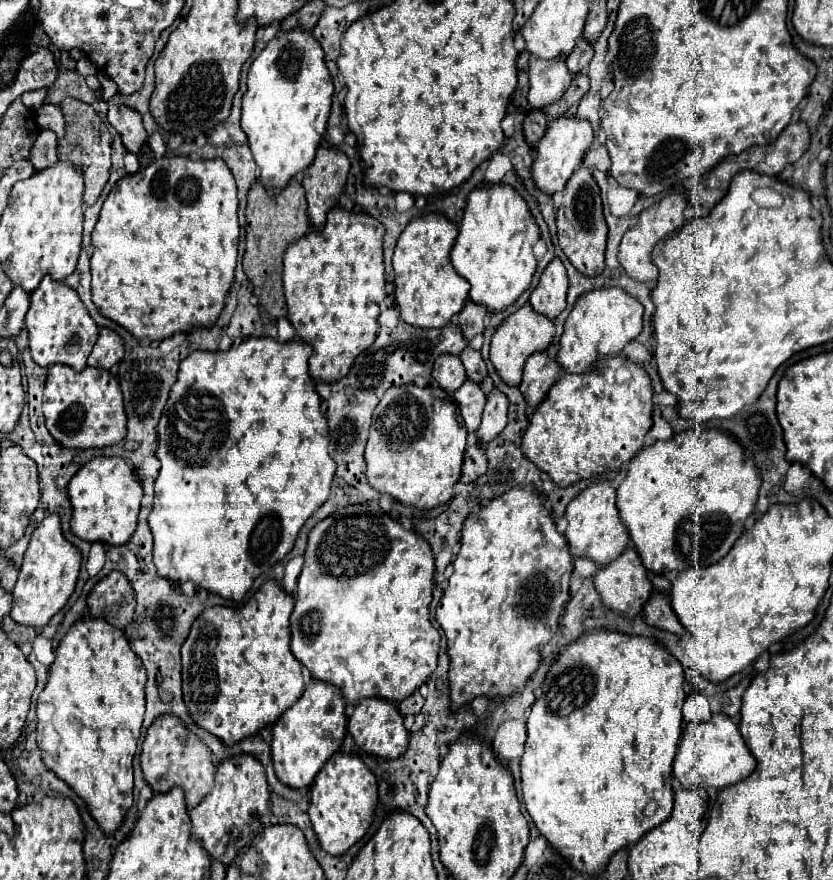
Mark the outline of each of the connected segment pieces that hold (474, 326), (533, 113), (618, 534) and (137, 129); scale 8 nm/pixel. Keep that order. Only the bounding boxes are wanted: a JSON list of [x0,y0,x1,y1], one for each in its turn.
[[459,301,487,339],[523,109,547,145],[565,481,631,565],[107,105,147,153]]

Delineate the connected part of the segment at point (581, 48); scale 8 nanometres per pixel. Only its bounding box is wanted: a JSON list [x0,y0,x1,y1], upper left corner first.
[567,37,593,73]

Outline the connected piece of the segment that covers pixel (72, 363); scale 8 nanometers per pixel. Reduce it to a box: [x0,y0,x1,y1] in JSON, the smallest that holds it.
[25,275,99,371]

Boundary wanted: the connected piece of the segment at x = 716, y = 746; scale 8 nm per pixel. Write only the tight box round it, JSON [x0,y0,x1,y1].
[673,713,755,789]

